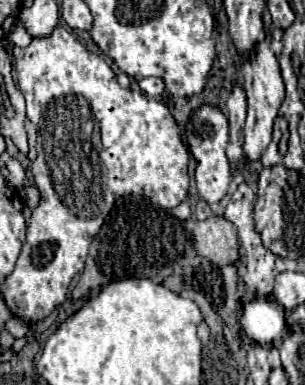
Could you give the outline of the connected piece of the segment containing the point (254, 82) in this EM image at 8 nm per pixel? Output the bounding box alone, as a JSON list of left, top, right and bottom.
[242,33,284,161]

